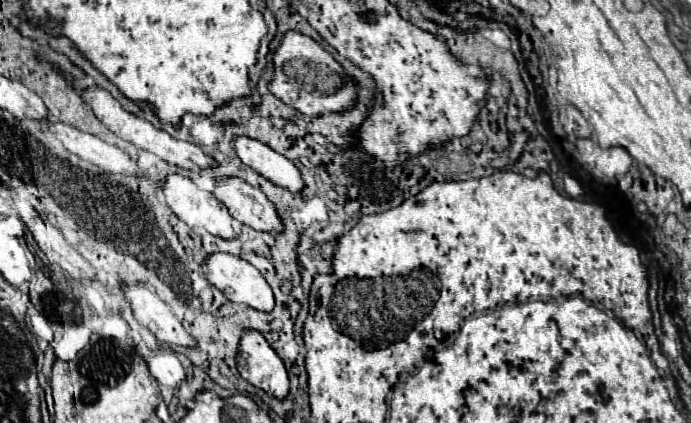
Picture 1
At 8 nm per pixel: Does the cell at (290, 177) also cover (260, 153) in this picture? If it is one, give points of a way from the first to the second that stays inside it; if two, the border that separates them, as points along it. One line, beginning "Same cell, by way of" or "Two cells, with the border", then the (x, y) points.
Same cell, by way of (272, 165)

